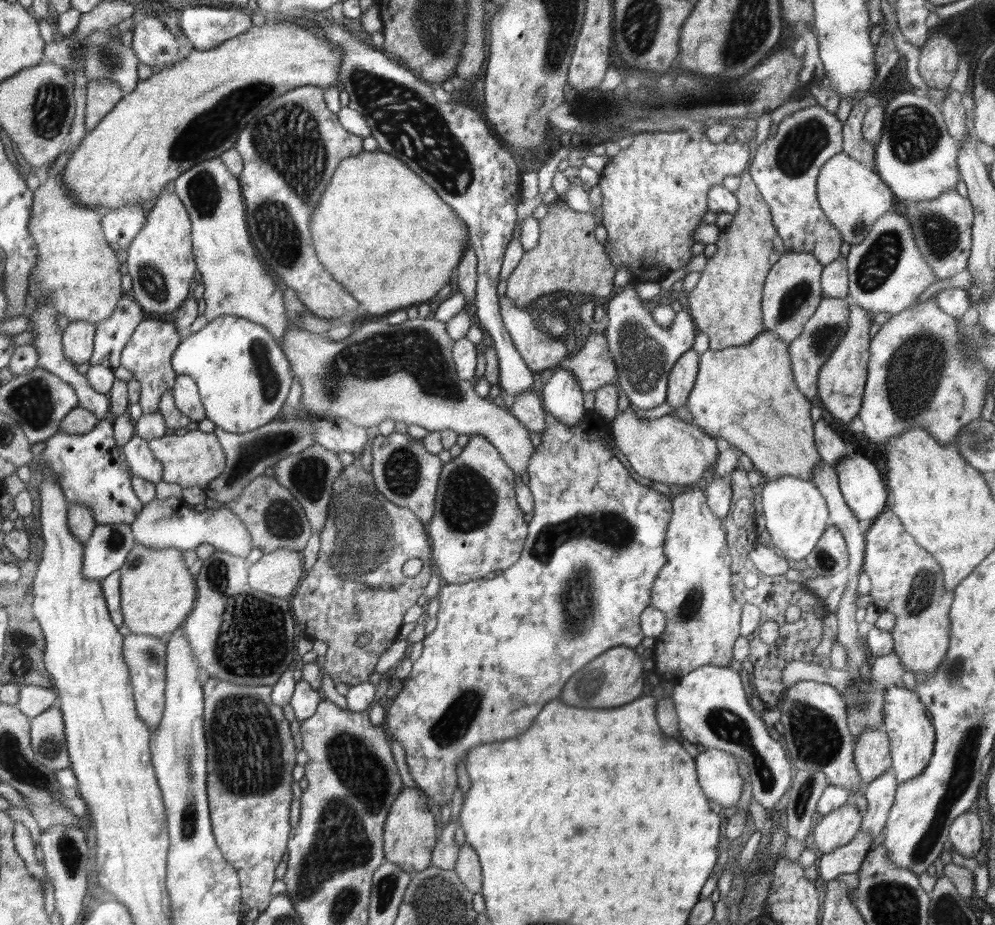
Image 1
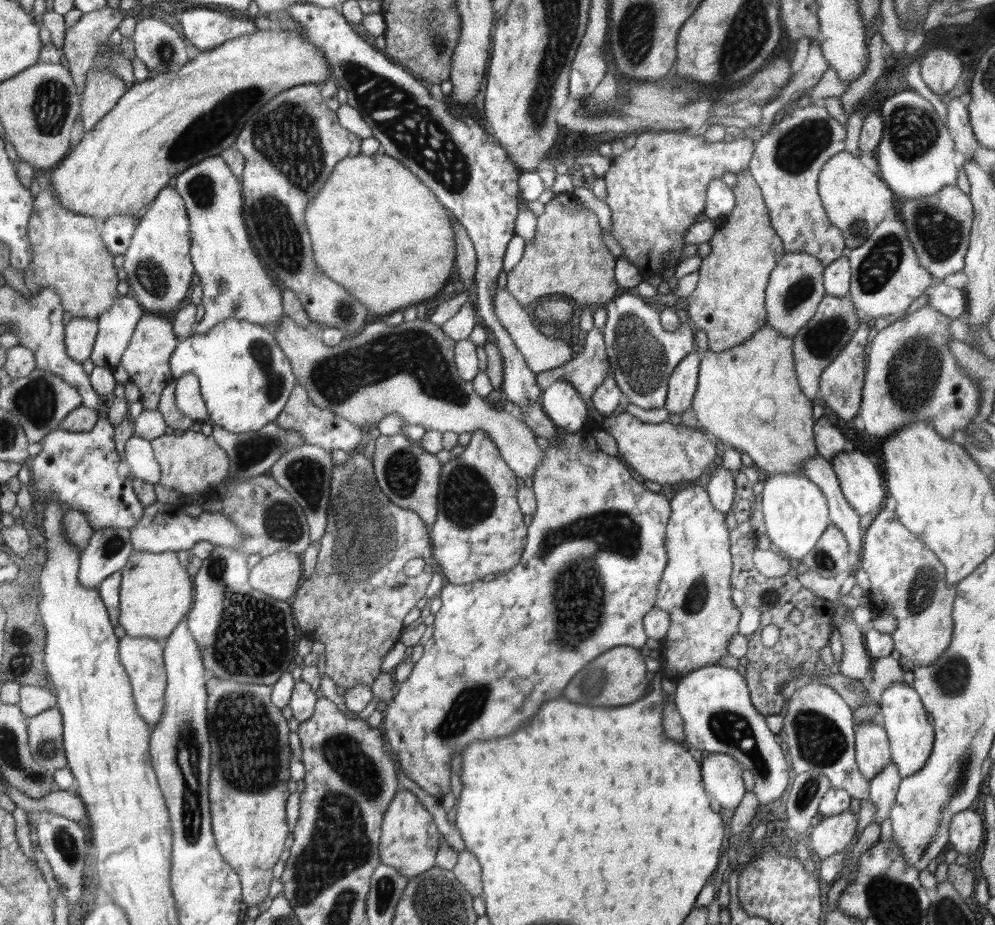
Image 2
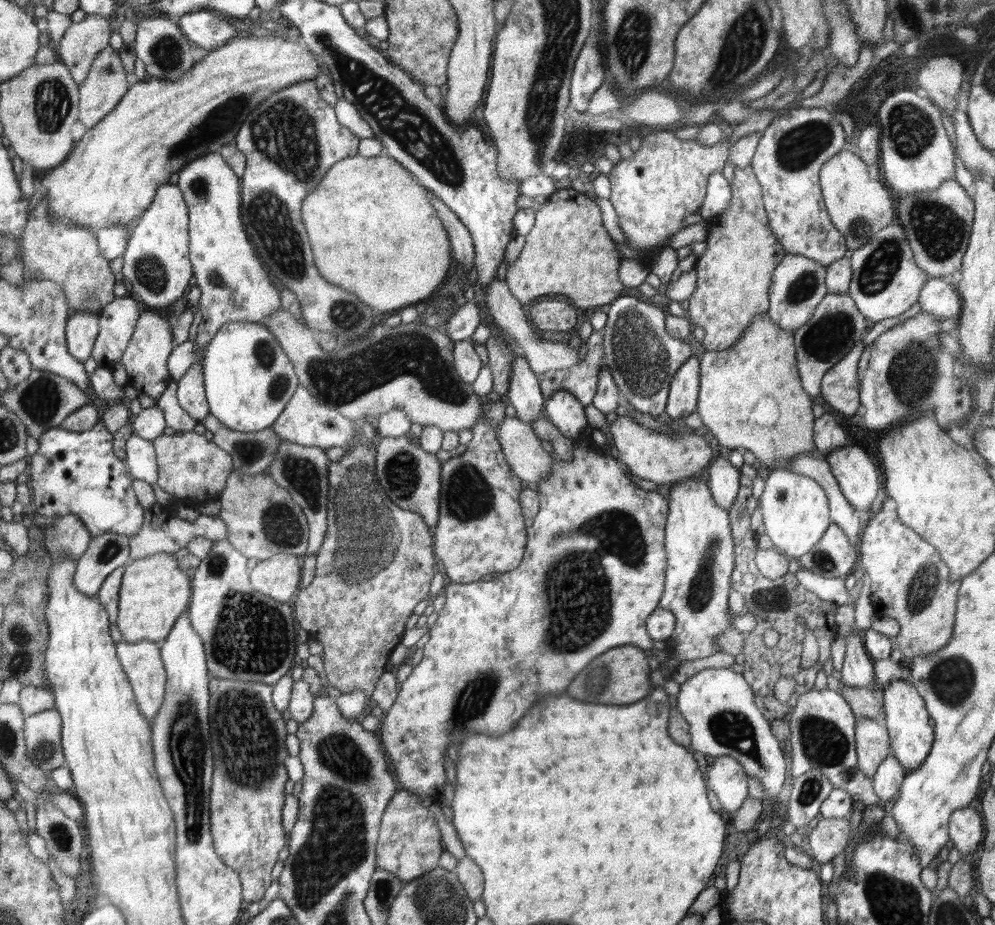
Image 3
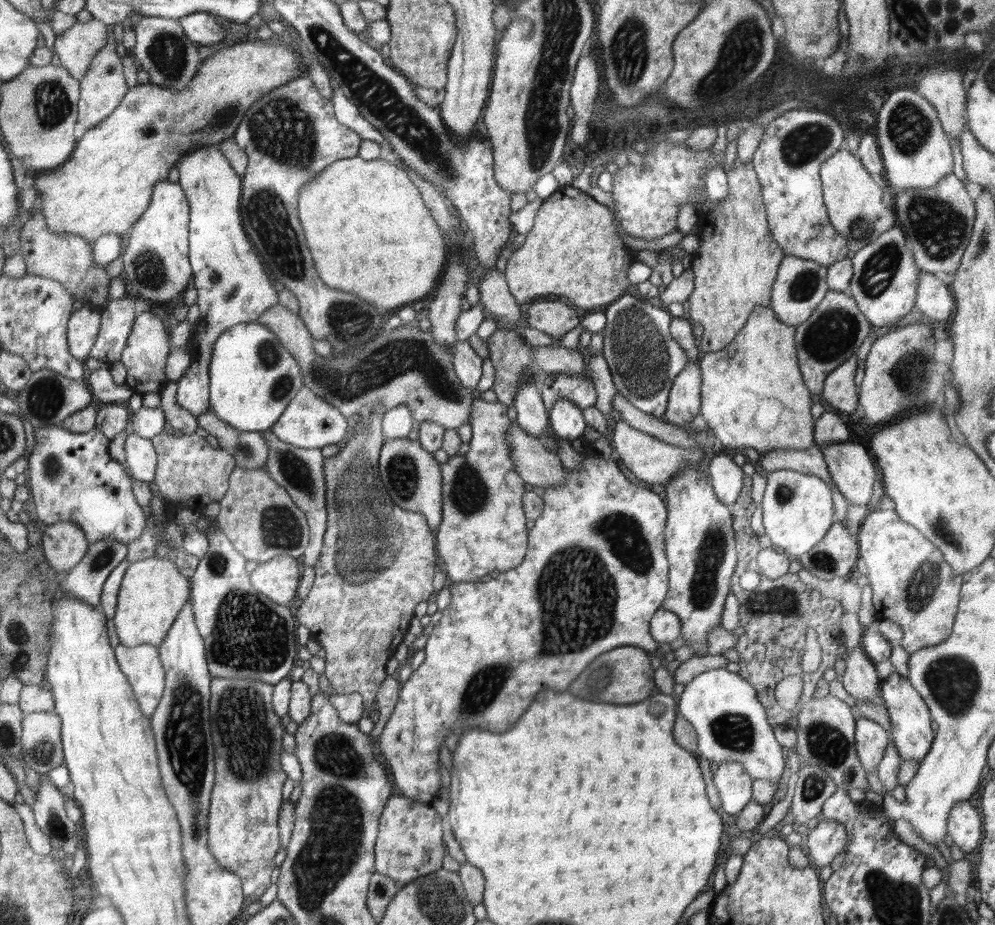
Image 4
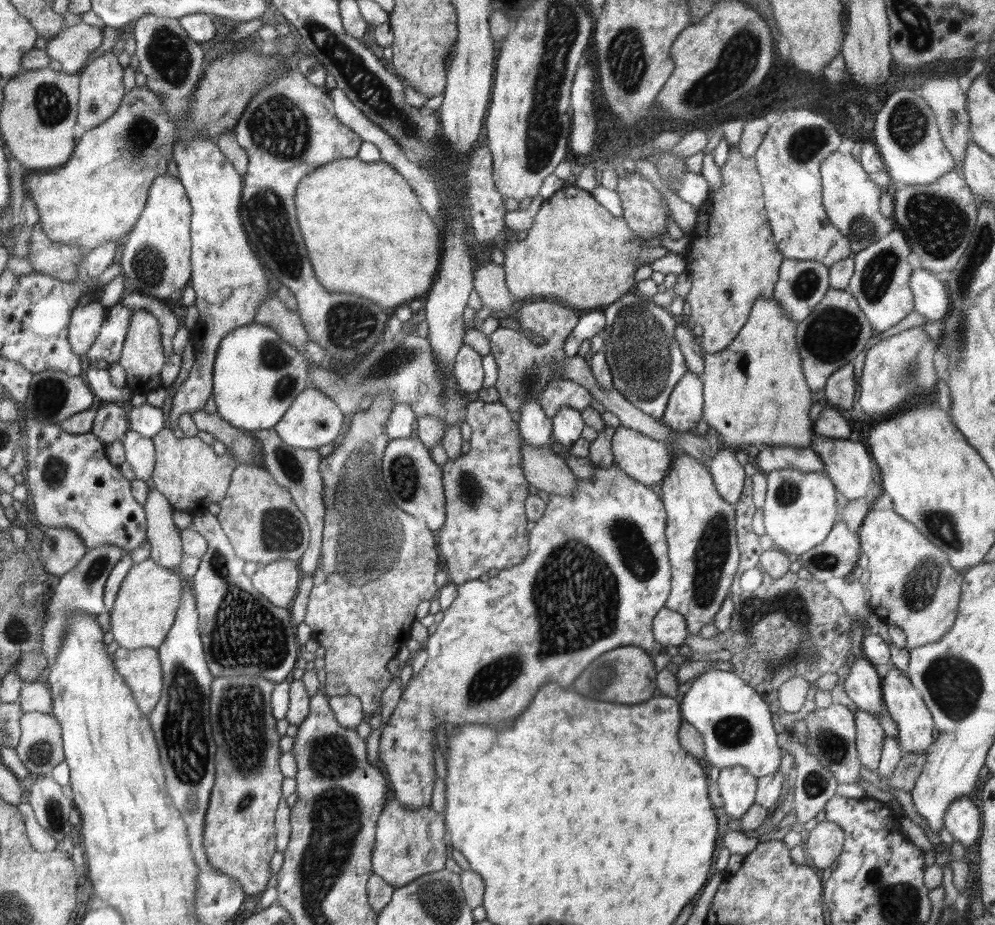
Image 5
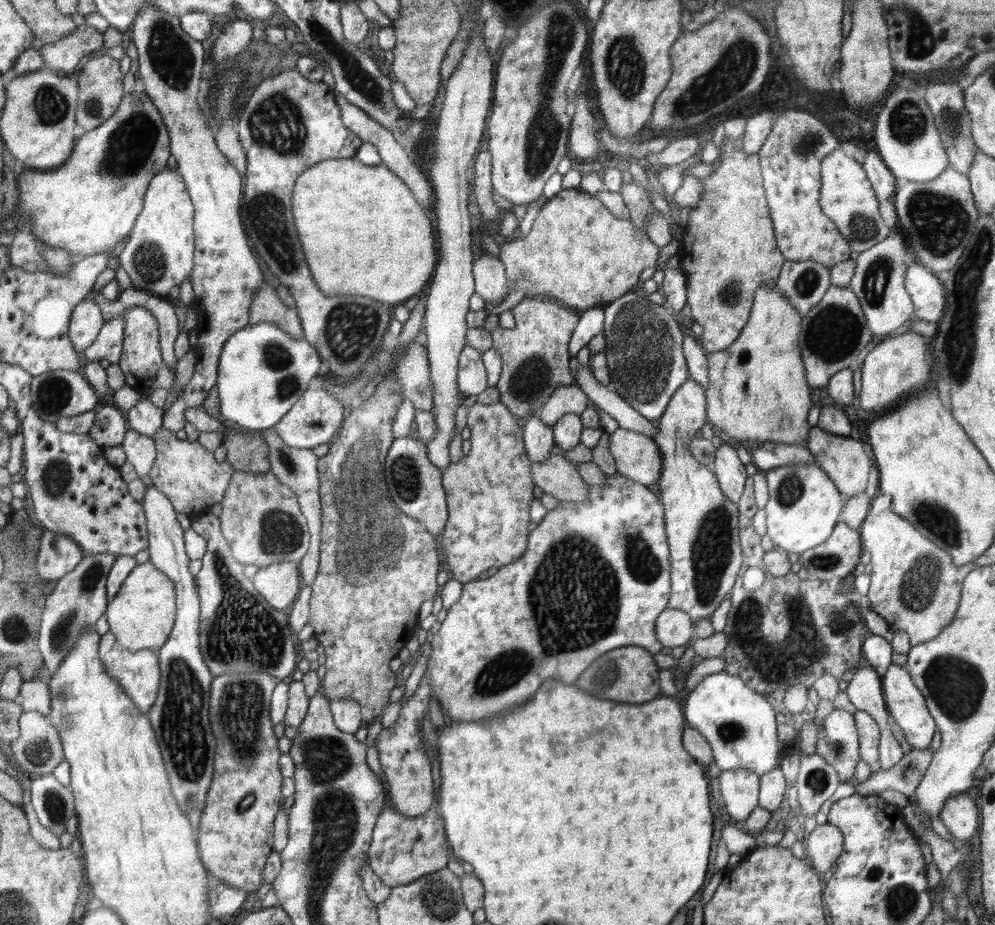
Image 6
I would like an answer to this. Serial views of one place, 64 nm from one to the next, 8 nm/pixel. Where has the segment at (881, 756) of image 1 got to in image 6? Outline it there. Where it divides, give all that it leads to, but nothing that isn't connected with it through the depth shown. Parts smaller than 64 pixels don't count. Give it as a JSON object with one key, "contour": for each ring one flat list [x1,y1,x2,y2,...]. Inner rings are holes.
{"contour":[[858,709,853,715,858,732,858,740,860,740,860,758,862,762,866,762,870,766,870,770,874,774,881,770,878,760,880,727,868,712]]}

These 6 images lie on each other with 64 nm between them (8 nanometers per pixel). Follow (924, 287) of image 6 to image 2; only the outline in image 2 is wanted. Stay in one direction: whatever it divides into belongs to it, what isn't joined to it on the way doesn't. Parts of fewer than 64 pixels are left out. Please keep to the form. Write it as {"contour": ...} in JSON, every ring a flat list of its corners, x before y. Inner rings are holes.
{"contour":[[935,280,924,293,928,294,928,306,951,319,960,318,968,310,968,299,964,290,948,286,943,280]]}

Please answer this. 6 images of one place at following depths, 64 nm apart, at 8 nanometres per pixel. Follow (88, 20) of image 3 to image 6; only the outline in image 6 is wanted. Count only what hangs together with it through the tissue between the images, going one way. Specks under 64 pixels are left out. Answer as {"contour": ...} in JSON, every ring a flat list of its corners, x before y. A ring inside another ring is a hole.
{"contour":[[87,23,76,26,72,33,54,43,44,44,40,56,48,70,62,70,66,75,73,75,87,57,104,46,103,33]]}

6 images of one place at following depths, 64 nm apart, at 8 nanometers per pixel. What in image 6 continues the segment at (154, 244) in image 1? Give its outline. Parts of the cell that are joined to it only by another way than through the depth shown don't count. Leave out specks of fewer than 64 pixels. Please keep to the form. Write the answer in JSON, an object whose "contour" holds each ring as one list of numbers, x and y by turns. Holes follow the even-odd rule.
{"contour":[[167,167,164,171,155,174,150,179,148,190,144,194,143,208,126,238,126,246,118,256,120,266,128,273,131,286,146,295,166,298,174,286,179,286,186,278,190,278,194,266,195,247,193,218,194,204,178,170]]}

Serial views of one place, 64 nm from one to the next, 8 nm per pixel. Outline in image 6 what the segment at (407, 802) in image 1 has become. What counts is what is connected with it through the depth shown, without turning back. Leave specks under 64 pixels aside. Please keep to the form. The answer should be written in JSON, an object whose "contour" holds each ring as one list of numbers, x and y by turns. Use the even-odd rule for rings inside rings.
{"contour":[[390,805,383,808,374,826,368,865,386,886,410,884,425,874,446,867,450,857,444,822,436,810,430,808,427,812,412,817,399,814]]}

